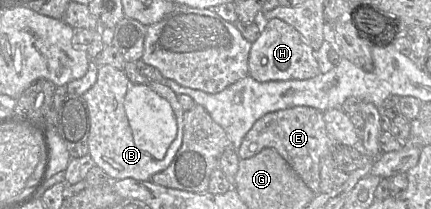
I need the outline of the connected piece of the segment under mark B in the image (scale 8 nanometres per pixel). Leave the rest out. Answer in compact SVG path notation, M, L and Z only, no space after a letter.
M102 65L98 67L96 83L83 98L89 115L89 155L111 180L133 178L150 181L154 174L168 168L182 145L185 112L170 87L151 80L148 85L132 84L124 70Z

